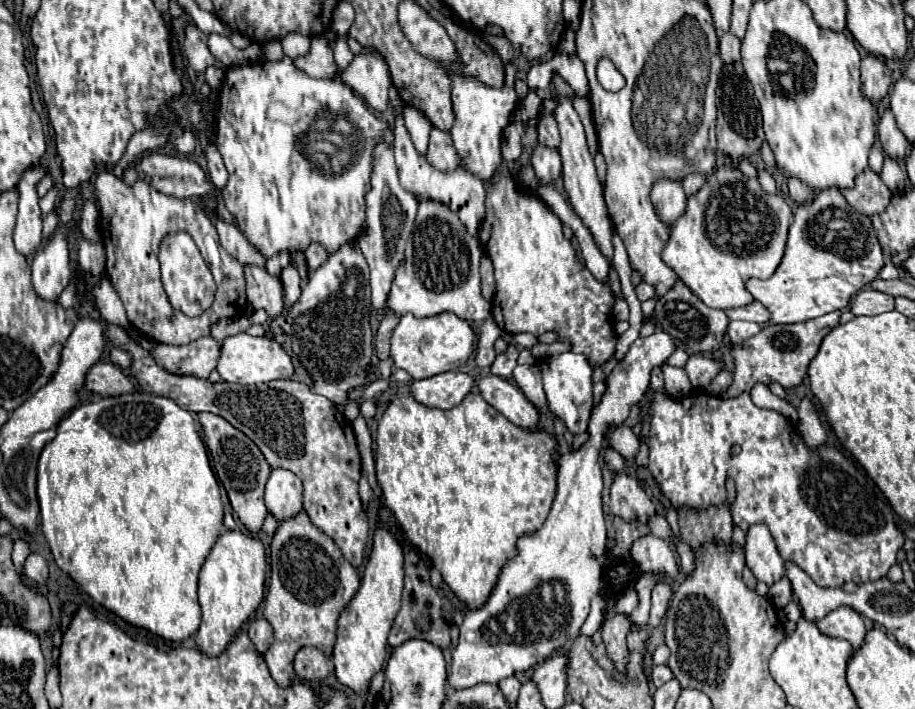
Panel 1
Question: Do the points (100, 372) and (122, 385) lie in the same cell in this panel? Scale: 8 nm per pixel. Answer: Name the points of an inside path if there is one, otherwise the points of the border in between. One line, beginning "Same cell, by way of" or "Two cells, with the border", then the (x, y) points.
Same cell, by way of (110, 376)

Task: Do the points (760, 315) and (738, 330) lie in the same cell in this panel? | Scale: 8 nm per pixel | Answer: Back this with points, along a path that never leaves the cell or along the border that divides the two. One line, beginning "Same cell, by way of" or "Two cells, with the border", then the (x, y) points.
Two cells, with the border (732, 318), (734, 320), (752, 321), (755, 323), (759, 323), (759, 325), (762, 326)

